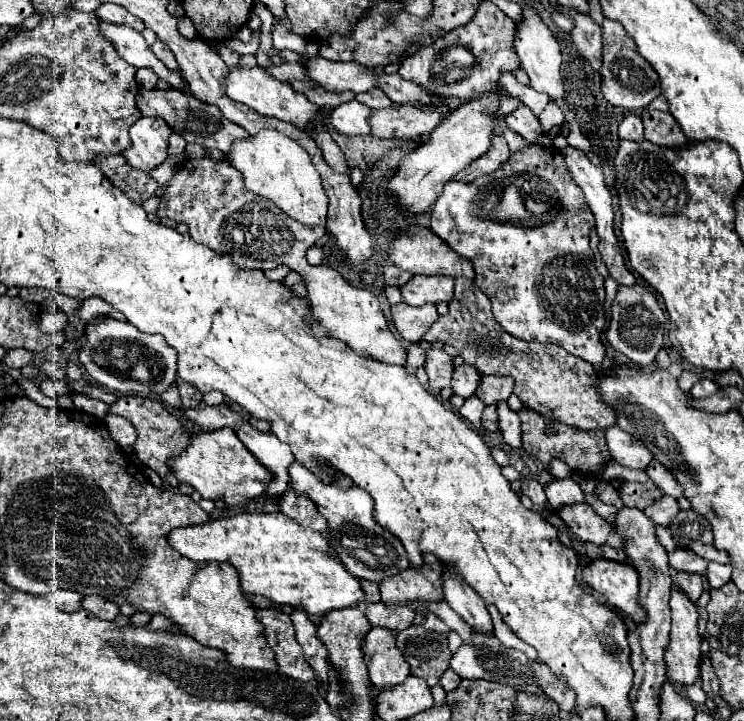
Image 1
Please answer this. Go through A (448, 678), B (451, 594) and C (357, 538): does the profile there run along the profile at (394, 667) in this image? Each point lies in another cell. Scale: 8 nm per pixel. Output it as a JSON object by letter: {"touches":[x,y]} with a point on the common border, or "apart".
{"A":"apart","B":"apart","C":"apart"}

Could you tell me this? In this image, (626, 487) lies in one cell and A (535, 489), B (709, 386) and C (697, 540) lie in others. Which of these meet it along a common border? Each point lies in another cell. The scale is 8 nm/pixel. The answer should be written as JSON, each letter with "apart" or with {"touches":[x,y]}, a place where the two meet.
{"A":"apart","B":"apart","C":"apart"}

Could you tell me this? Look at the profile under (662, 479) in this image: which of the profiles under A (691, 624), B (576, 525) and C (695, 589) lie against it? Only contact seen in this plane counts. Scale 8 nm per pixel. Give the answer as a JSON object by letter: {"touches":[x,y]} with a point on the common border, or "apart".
{"A":"apart","B":"apart","C":"apart"}

